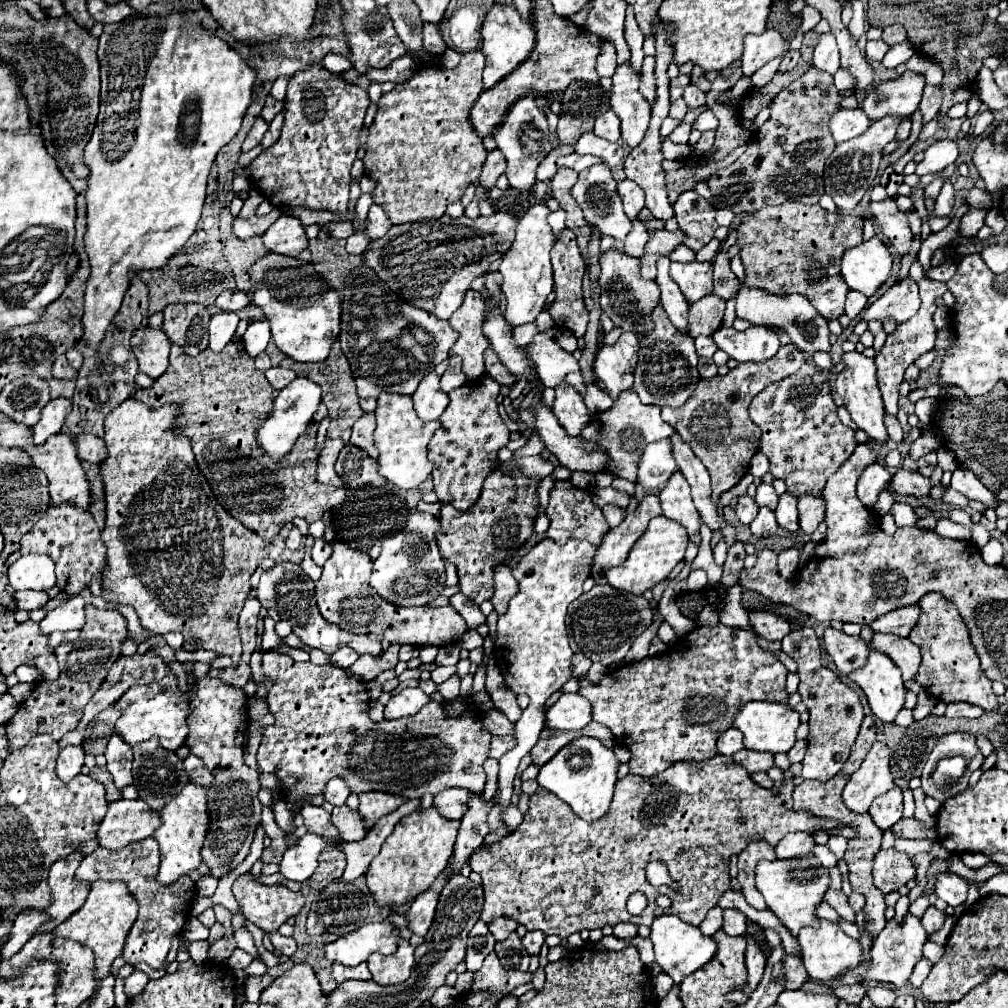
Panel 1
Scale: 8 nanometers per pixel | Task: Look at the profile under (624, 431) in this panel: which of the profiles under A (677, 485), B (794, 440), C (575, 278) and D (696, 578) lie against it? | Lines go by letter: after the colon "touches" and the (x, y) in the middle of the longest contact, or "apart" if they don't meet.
A: apart
B: apart
C: apart
D: apart

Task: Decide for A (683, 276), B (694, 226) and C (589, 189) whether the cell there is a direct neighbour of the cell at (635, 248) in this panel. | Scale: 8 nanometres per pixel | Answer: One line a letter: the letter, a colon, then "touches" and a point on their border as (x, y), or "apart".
A: apart
B: apart
C: touches (630, 231)

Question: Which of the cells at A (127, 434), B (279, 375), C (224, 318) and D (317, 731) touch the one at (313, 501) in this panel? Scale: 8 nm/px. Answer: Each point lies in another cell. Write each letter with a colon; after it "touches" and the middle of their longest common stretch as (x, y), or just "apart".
A: touches (202, 470)
B: touches (268, 381)
C: touches (222, 349)
D: apart

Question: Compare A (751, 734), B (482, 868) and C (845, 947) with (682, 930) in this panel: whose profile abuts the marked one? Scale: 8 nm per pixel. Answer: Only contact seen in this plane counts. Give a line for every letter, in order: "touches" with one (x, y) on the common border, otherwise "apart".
A: apart
B: touches (677, 917)
C: apart

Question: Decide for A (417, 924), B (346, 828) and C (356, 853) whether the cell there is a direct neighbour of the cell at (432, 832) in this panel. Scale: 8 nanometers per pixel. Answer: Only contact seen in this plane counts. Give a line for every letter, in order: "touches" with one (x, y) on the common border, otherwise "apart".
A: touches (418, 895)
B: apart
C: touches (389, 836)

